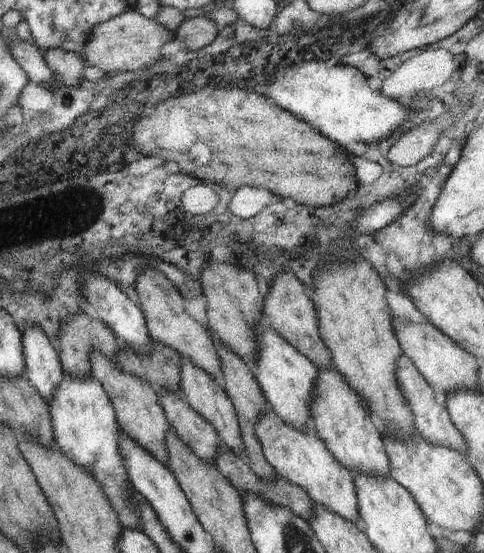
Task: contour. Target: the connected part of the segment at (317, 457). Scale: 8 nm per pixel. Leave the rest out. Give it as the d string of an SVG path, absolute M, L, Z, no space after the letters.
M269 409L268 414L261 414L255 426L255 433L263 448L263 457L270 463L278 478L285 480L289 485L303 490L316 506L333 512L342 520L358 525L360 531L366 529L364 520L358 515L358 497L354 489L353 479L347 470L344 470L332 458L326 447L315 435L309 425L304 430L296 430L284 424Z

